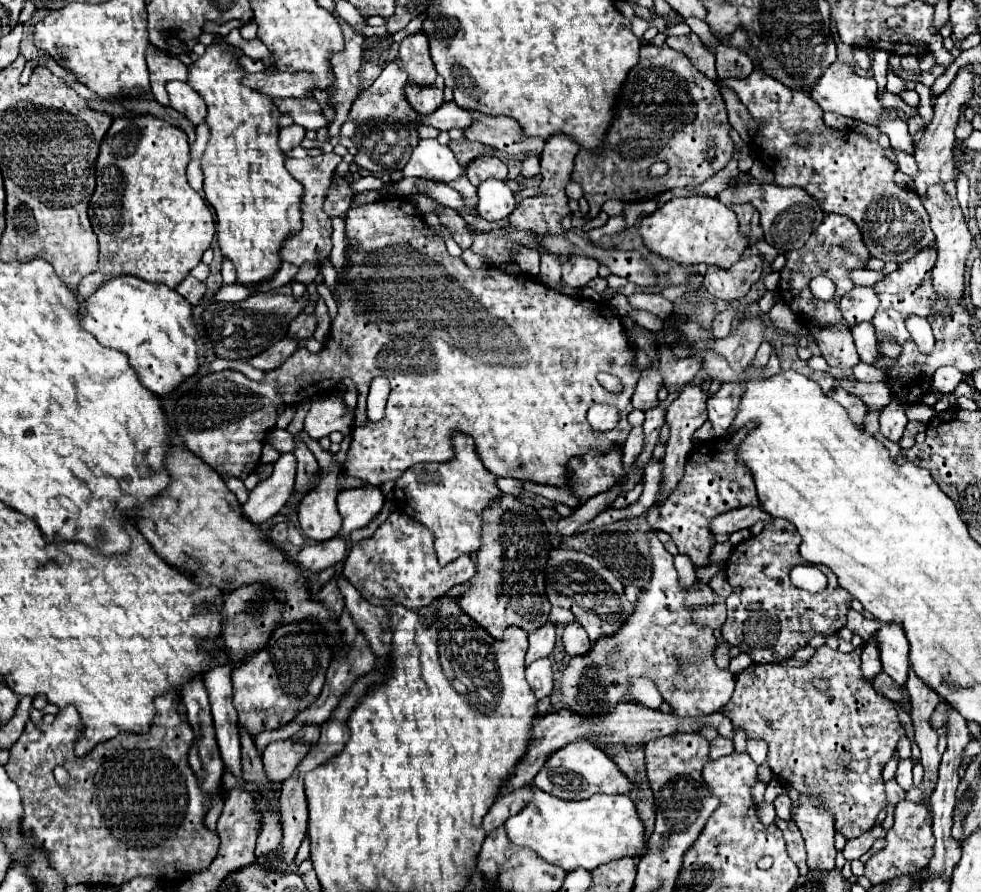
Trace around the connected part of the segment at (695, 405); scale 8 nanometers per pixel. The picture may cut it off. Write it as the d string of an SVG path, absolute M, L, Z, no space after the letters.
M685 385L683 391L679 393L677 399L671 401L669 409L667 409L667 423L671 427L671 437L667 441L667 453L663 457L663 477L661 477L661 485L665 491L673 491L679 483L679 479L683 477L683 467L687 461L687 455L693 447L691 437L693 433L707 421L707 399L709 399L709 389L703 385Z

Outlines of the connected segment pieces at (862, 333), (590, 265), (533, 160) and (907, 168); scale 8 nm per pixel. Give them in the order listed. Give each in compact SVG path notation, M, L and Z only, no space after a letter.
M863 323L863 325L855 325L851 327L855 345L857 345L857 353L861 357L861 361L865 363L873 363L877 359L877 337L875 337L875 329L871 323Z
M573 255L563 263L563 281L569 287L579 289L579 287L585 287L591 279L595 279L597 271L599 271L599 263L595 259Z
M527 157L521 165L521 177L529 179L529 177L535 177L539 175L539 159L537 157Z
M895 151L895 155L897 155L897 159L899 159L899 171L903 171L903 173L907 173L907 175L915 175L917 173L917 163L915 163L915 159L911 157L911 155L899 155L897 151Z

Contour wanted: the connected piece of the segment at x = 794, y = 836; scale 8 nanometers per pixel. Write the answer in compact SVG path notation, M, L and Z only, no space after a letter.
M775 819L775 825L783 831L785 835L785 843L787 843L787 851L789 851L789 857L795 861L795 865L799 867L799 873L805 875L807 873L807 853L805 853L805 843L803 843L803 837L801 837L801 831L797 829L795 821L793 819Z

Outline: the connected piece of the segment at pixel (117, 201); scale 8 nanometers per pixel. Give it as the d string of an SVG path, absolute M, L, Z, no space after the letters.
M141 115L119 117L111 123L95 161L97 187L89 201L91 227L99 241L99 269L81 279L77 291L83 299L91 297L91 293L99 289L103 281L111 281L111 277L119 275L133 275L151 283L165 283L167 287L175 289L179 281L183 281L183 277L187 277L189 271L201 263L203 253L213 243L215 221L207 201L195 193L187 181L185 171L189 161L187 135L163 119Z

